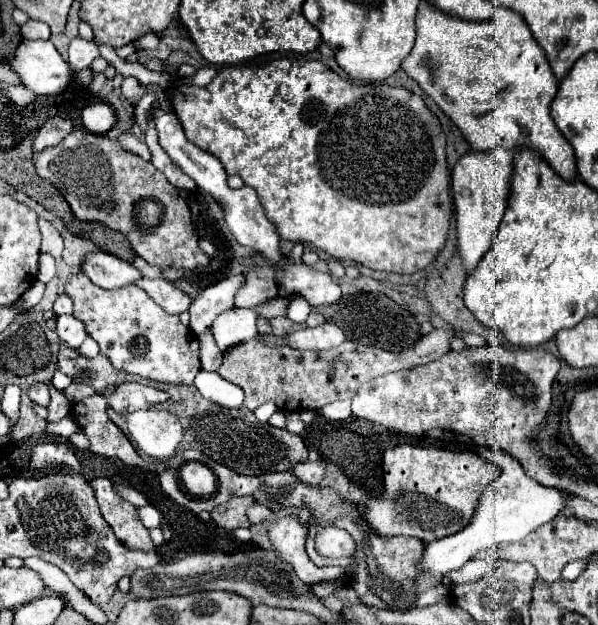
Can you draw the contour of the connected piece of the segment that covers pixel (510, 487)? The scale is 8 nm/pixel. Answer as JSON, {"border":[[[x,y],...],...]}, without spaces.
{"border":[[[476,447],[476,451],[484,457],[488,457],[492,463],[500,465],[502,475],[490,485],[490,489],[486,489],[482,493],[482,501],[476,509],[476,515],[474,515],[472,523],[466,529],[426,545],[422,561],[418,563],[422,577],[432,575],[432,577],[442,579],[450,571],[460,569],[468,559],[472,559],[482,549],[494,547],[494,545],[504,543],[504,541],[524,539],[534,529],[538,529],[540,525],[544,525],[544,523],[552,521],[556,515],[560,515],[566,509],[568,499],[572,497],[570,491],[562,491],[562,489],[556,489],[556,487],[546,487],[546,485],[538,483],[536,479],[528,477],[524,473],[520,461],[514,459],[512,455],[508,455],[502,449]]]}

